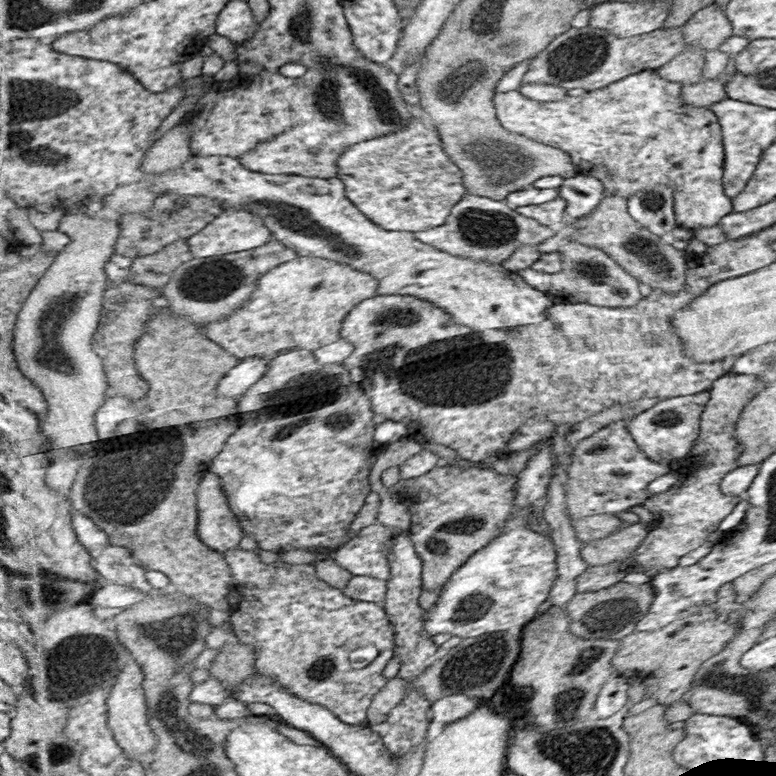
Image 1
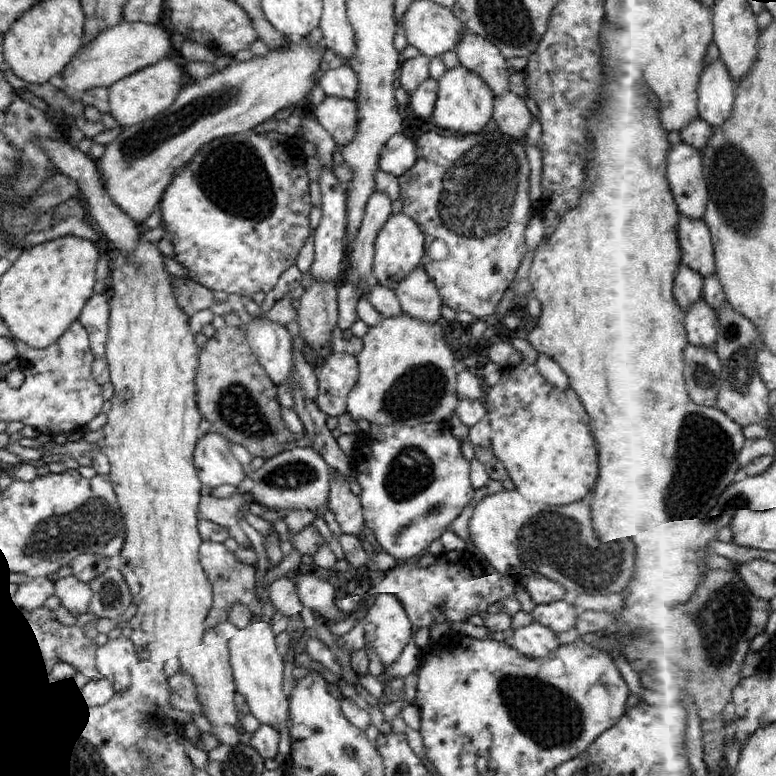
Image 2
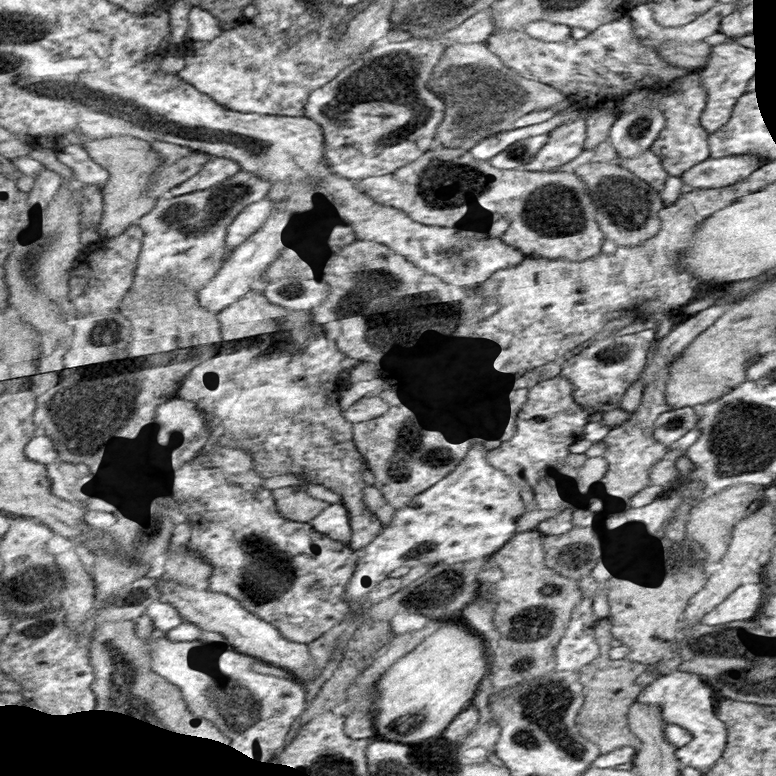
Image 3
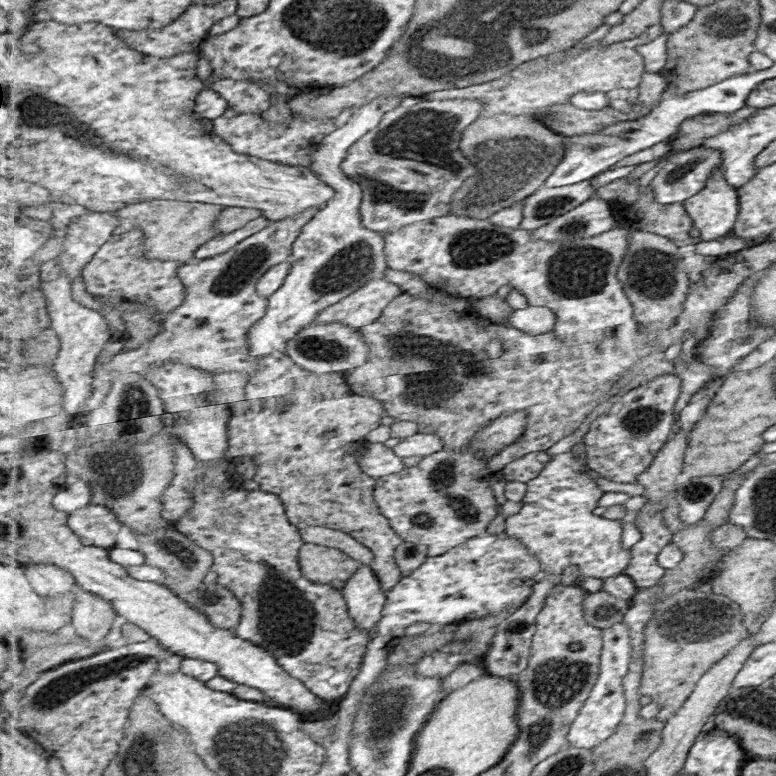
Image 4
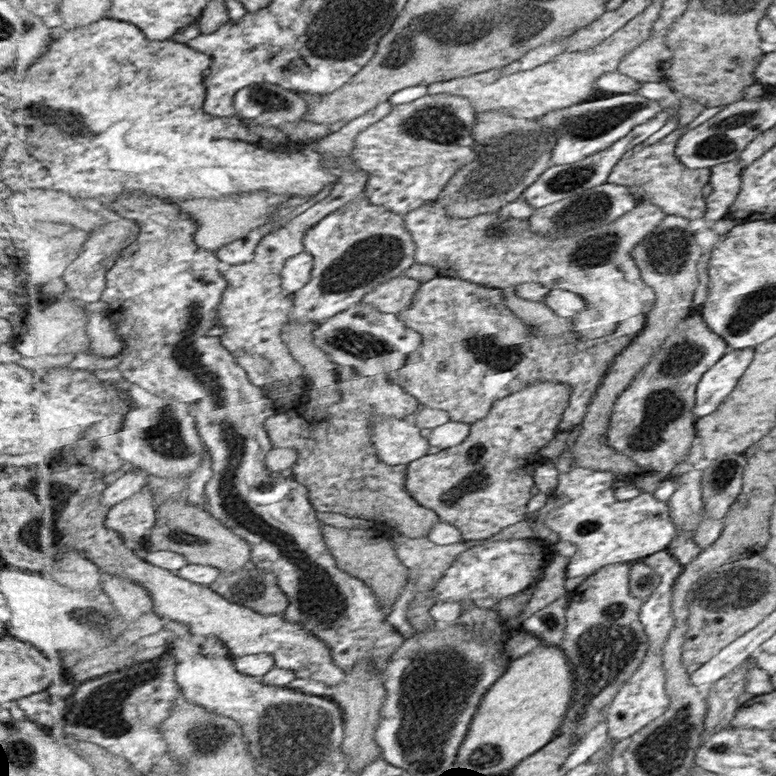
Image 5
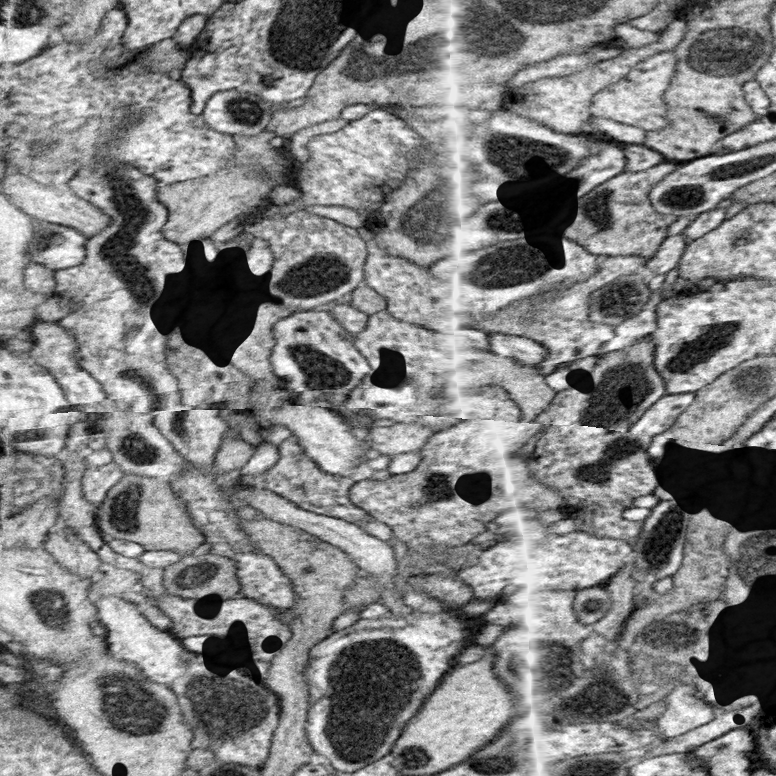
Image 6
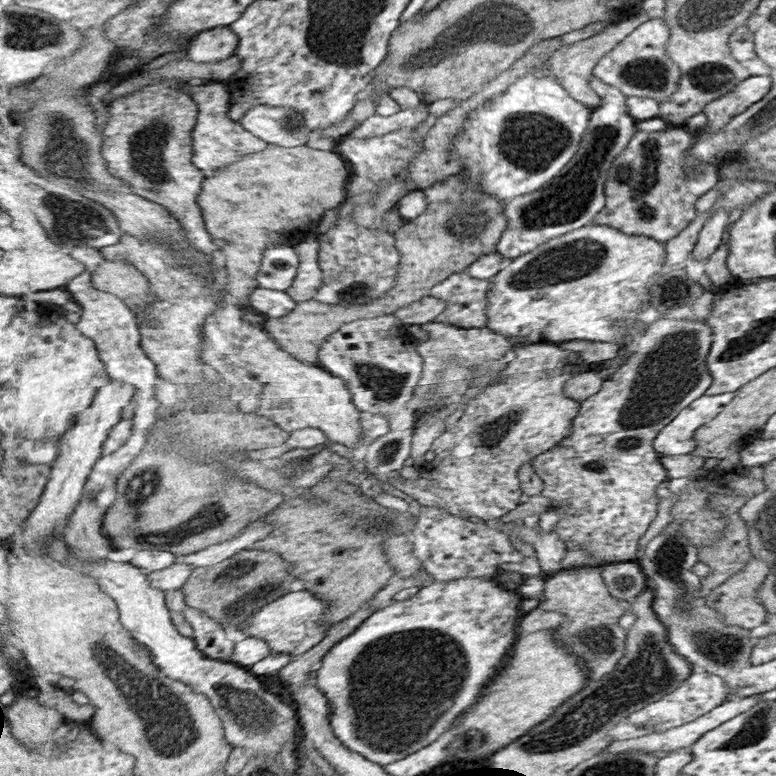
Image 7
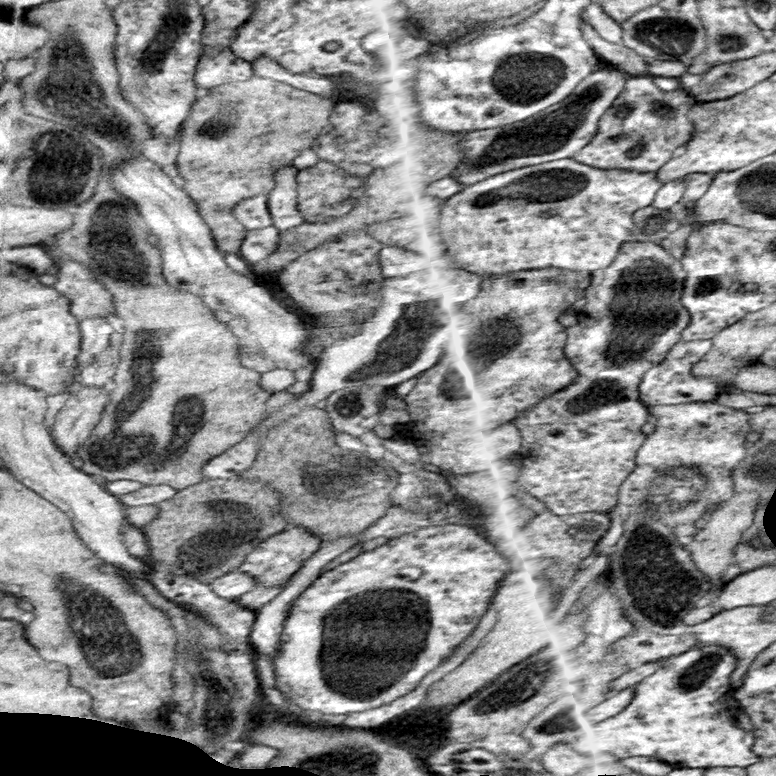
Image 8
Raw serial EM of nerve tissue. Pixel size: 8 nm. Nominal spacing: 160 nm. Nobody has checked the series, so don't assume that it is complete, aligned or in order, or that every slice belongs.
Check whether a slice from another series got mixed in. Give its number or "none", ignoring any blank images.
2

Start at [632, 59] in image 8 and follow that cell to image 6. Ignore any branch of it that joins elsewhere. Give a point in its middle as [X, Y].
[564, 103]

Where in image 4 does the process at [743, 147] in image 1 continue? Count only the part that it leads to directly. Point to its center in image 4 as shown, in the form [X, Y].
[739, 147]

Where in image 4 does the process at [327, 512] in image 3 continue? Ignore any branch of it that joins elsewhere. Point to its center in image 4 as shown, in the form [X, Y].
[364, 594]

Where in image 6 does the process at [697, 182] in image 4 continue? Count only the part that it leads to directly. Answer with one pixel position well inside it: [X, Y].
[697, 186]

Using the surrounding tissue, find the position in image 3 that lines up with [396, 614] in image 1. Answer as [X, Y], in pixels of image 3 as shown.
[352, 545]

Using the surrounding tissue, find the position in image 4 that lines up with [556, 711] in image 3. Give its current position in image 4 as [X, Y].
[577, 773]

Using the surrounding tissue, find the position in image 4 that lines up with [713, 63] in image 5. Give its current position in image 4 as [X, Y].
[706, 92]

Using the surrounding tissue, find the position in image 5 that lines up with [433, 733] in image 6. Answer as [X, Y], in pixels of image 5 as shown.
[513, 719]

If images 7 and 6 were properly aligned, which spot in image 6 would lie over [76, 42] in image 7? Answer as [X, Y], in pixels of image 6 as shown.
[82, 25]

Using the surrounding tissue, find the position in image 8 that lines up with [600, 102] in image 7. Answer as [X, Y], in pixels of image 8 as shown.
[615, 56]

